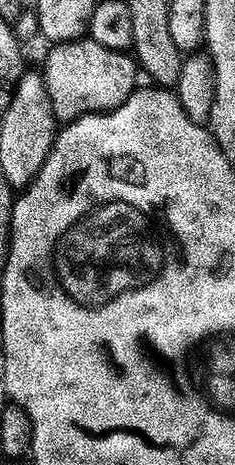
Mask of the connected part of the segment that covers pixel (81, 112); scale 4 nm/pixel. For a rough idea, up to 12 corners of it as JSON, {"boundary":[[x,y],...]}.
{"boundary":[[54,43],[43,75],[58,121],[110,112],[135,90],[129,52]]}

